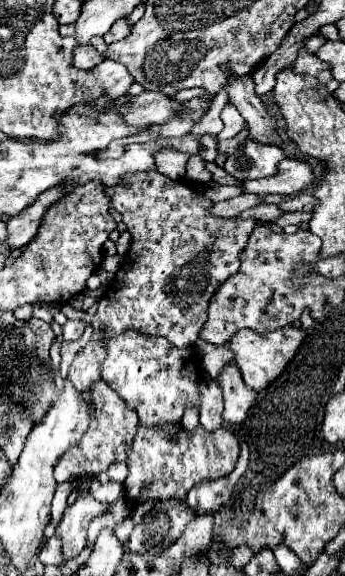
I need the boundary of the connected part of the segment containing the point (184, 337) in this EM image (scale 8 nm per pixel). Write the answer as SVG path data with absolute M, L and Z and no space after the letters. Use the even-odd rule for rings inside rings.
M147 171L139 175L131 175L131 183L119 183L115 187L105 187L105 195L111 199L111 209L123 215L123 223L131 233L131 247L121 263L117 275L109 283L105 295L99 299L99 309L94 315L74 309L70 304L62 304L59 309L68 319L79 319L91 323L93 335L89 343L77 353L69 367L69 379L75 383L79 391L89 391L95 379L101 379L101 365L107 357L107 339L111 335L119 335L125 331L139 331L147 337L165 337L177 347L193 347L199 337L203 323L207 321L209 299L215 295L219 285L239 271L239 253L243 251L251 231L257 221L247 219L219 219L211 217L211 201L203 197L203 189L199 185L191 185L185 181L173 181L157 171ZM99 327L105 327L107 335L103 335L103 343L95 339Z

